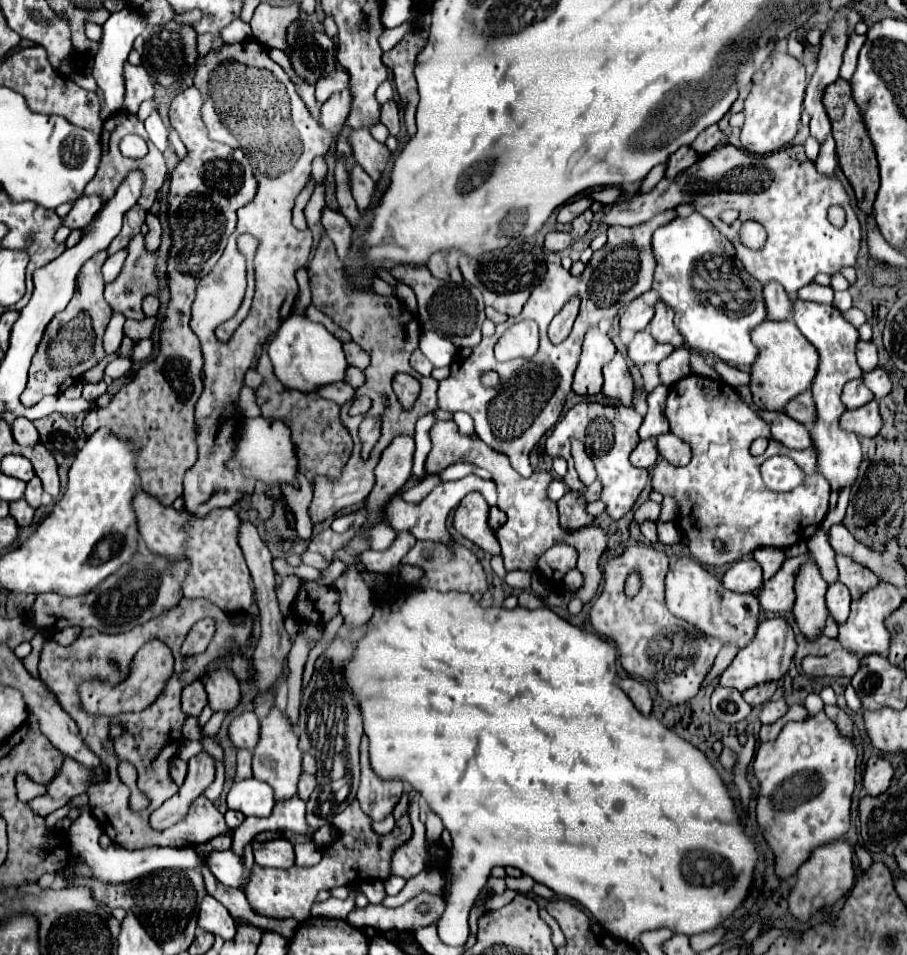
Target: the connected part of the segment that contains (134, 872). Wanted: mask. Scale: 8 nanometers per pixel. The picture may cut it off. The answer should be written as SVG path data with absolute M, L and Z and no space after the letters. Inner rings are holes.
M89 809L81 811L81 817L73 821L73 825L69 827L69 849L71 853L77 857L79 863L85 863L93 877L99 879L105 885L121 885L121 883L129 883L141 875L147 875L151 871L157 869L171 869L171 867L181 867L181 869L197 869L201 865L201 857L197 855L197 851L193 847L181 847L181 849L171 849L171 847L147 847L147 849L137 849L137 851L129 851L117 845L109 845L107 849L103 849L97 839L101 835L101 827L97 823L97 819L91 815Z

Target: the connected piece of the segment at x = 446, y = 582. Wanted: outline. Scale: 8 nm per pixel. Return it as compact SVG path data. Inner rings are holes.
M417 541L415 547L403 557L401 565L411 565L411 567L419 567L425 571L425 575L419 579L417 583L417 589L437 589L437 591L459 591L459 593L469 593L473 597L477 595L483 595L487 591L487 579L485 579L485 573L483 573L483 567L479 565L477 557L463 545L459 543L439 543L439 547L433 551L435 553L435 561L429 561L429 559L423 559L423 551L425 549L433 549L433 545L429 541Z

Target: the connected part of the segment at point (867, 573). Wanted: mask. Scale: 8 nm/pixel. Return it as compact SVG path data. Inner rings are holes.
M837 555L835 561L839 567L839 581L849 587L853 599L863 595L863 591L867 591L869 587L875 587L875 583L879 581L871 569L863 567L847 555Z

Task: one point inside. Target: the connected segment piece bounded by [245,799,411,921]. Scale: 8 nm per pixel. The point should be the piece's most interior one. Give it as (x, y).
(358, 852)

